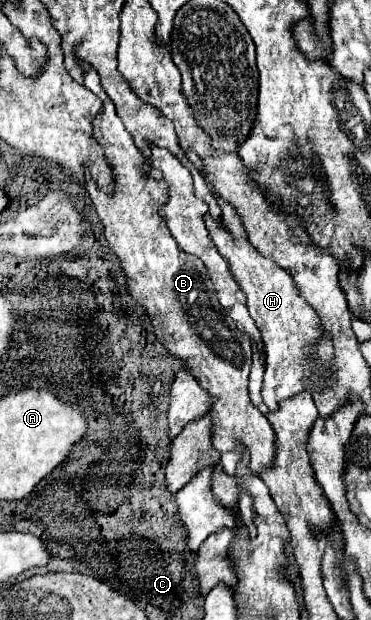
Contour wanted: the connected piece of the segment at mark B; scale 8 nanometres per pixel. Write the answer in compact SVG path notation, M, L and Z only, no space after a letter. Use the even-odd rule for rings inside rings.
M82 65L82 67L86 71L84 85L88 89L92 89L94 95L100 97L102 107L104 107L98 121L94 121L94 137L104 147L106 159L110 161L110 165L114 169L114 177L116 177L116 193L114 195L102 193L96 187L96 183L88 183L86 189L88 189L88 195L94 203L94 207L96 207L96 213L104 225L104 237L108 241L108 247L122 263L122 271L126 277L126 289L132 295L132 299L138 301L146 309L148 317L152 319L156 339L168 349L168 353L172 353L172 357L178 357L184 363L184 367L196 377L196 381L202 385L202 389L206 389L210 393L210 397L214 399L212 409L210 409L212 445L220 453L220 463L222 463L224 471L228 475L234 475L238 459L242 455L242 451L238 449L238 441L242 441L250 451L250 471L254 475L258 475L262 467L272 465L274 431L270 429L268 419L258 409L254 409L254 405L250 401L250 393L248 393L248 373L250 373L250 363L252 363L250 341L246 341L246 335L234 325L234 321L230 321L230 317L226 317L226 311L222 309L222 305L218 305L214 285L212 285L210 275L206 273L206 267L202 265L202 261L198 261L198 257L182 251L178 247L178 243L174 241L174 237L166 225L166 219L160 217L160 207L168 199L166 185L162 179L158 179L152 173L152 169L148 167L148 161L142 157L142 153L134 145L130 133L124 129L120 117L116 115L114 103L110 101L110 97L104 93L104 89L100 85L100 77L98 77L96 69L92 69L90 65Z

